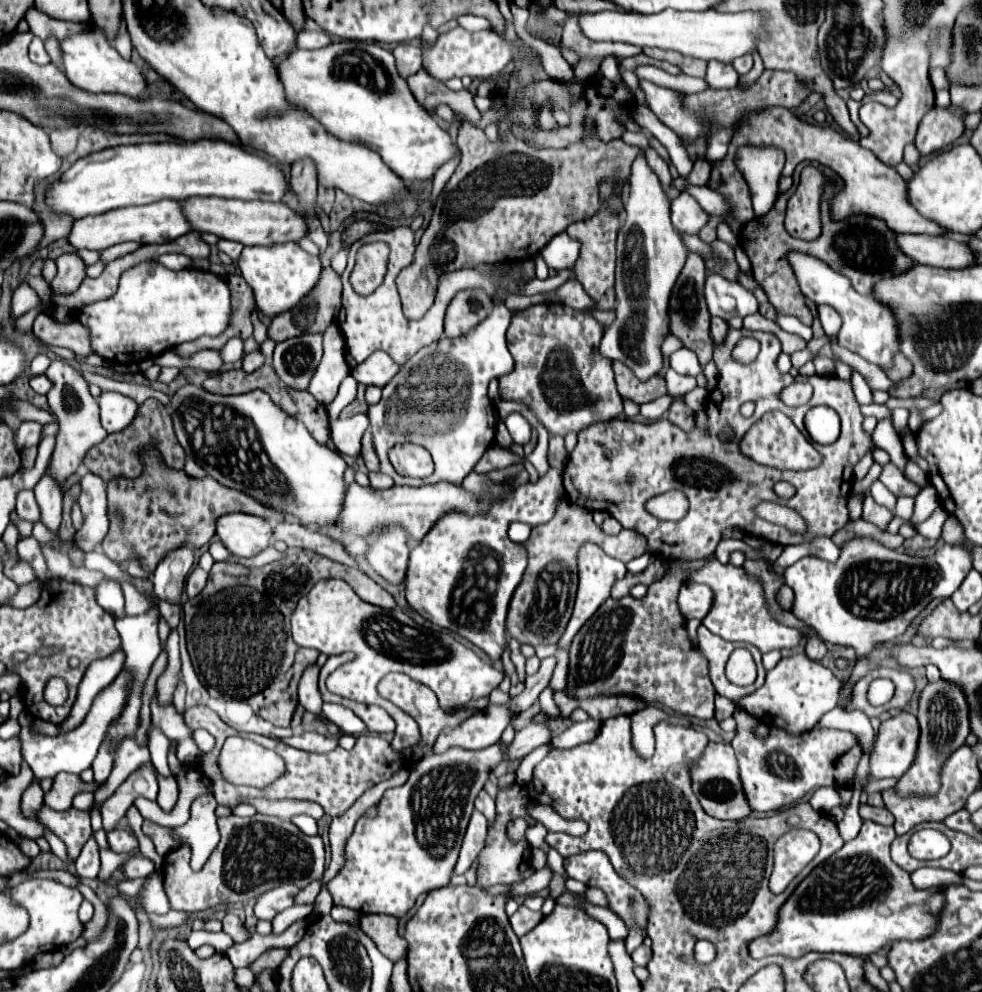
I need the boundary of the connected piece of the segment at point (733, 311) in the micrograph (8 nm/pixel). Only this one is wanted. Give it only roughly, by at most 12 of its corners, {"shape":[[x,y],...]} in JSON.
{"shape":[[708,274],[704,298],[712,316],[730,320],[758,312],[738,282]]}

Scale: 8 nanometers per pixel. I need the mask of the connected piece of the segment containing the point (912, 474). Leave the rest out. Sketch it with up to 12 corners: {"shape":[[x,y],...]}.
{"shape":[[910,462],[904,474],[918,484],[926,484],[926,474]]}

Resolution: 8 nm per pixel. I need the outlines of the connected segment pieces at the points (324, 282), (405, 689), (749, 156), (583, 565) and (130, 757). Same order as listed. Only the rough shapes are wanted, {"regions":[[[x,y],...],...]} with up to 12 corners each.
{"regions":[[[330,266],[314,290],[268,330],[276,342],[322,334],[340,312],[342,282]],[[400,672],[386,674],[378,690],[410,712],[432,754],[444,728],[456,728],[478,712],[446,714],[436,694]],[[742,146],[736,166],[749,186],[755,216],[779,195],[784,150]],[[592,542],[578,550],[578,594],[558,648],[610,596],[626,566]],[[133,738],[118,742],[112,774],[96,802],[106,800],[144,762],[150,752]]]}

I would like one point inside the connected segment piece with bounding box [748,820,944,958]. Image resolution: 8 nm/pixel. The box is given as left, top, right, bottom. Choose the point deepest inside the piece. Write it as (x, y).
(857, 901)

